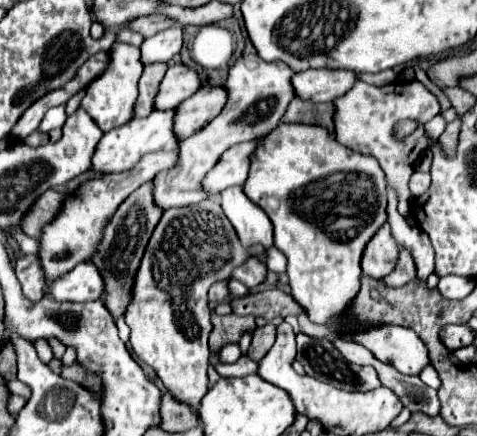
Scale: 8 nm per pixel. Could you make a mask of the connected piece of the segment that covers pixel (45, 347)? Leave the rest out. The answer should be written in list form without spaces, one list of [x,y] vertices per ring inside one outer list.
[[[39,339],[34,342],[34,346],[37,350],[39,358],[44,362],[48,363],[53,359],[53,353],[48,341]]]

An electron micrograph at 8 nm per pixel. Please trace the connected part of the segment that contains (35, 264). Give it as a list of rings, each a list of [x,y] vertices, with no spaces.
[[[24,255],[16,261],[14,265],[16,277],[22,285],[24,295],[36,303],[42,299],[42,289],[44,289],[44,275],[40,273],[40,261],[36,255]]]

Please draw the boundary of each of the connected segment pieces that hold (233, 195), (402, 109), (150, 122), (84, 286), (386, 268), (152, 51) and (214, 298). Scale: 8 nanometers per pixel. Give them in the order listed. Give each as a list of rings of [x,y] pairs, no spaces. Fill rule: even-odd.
[[[242,185],[224,189],[220,197],[222,209],[230,223],[234,225],[240,241],[244,241],[244,245],[262,245],[264,249],[274,245],[272,221],[256,203],[252,203],[246,197]]]
[[[356,81],[356,85],[336,103],[336,139],[360,153],[374,155],[382,165],[390,187],[398,195],[398,211],[408,215],[410,211],[410,189],[408,181],[416,171],[416,163],[422,153],[430,147],[430,137],[424,131],[424,125],[440,113],[438,99],[420,83],[420,81],[396,81],[384,87],[374,87],[364,81]],[[400,119],[418,119],[420,127],[406,137],[404,141],[396,141],[392,137],[392,129]]]
[[[156,109],[148,117],[136,117],[128,121],[122,127],[116,127],[100,139],[96,153],[92,157],[92,169],[100,173],[112,173],[112,171],[128,171],[132,165],[136,165],[142,155],[152,153],[152,151],[176,151],[178,149],[178,139],[174,133],[174,113],[176,109]]]
[[[88,261],[76,265],[70,273],[60,277],[50,291],[56,301],[76,301],[76,303],[96,301],[104,297],[104,279],[98,267],[92,261]]]
[[[384,223],[380,227],[380,233],[376,233],[376,237],[368,243],[368,249],[364,251],[364,257],[362,257],[364,275],[374,279],[386,277],[388,273],[394,271],[398,253],[400,253],[400,245],[392,237],[390,225]]]
[[[174,25],[170,29],[158,31],[156,35],[144,39],[142,43],[142,63],[152,63],[152,61],[170,61],[176,53],[182,49],[182,33],[184,27]]]
[[[226,281],[216,283],[216,285],[212,285],[212,289],[210,289],[210,303],[220,303],[220,301],[224,301],[228,295],[230,295],[230,293],[228,293]]]

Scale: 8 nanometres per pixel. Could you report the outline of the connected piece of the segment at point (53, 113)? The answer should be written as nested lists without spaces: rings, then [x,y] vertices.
[[[60,105],[60,107],[50,109],[50,111],[46,113],[46,117],[42,119],[38,131],[40,131],[40,133],[48,133],[48,131],[52,131],[52,129],[56,129],[56,127],[62,127],[64,121],[66,121],[66,113],[64,113],[64,105]]]

